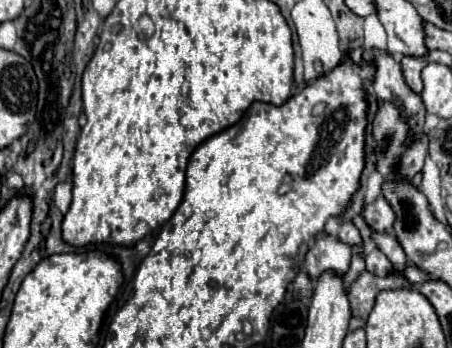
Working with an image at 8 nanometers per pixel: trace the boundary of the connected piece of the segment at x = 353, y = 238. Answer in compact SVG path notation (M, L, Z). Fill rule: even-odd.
M344 223L340 229L340 241L348 243L348 247L360 247L362 245L362 237L358 233L358 229L354 227L354 223Z

